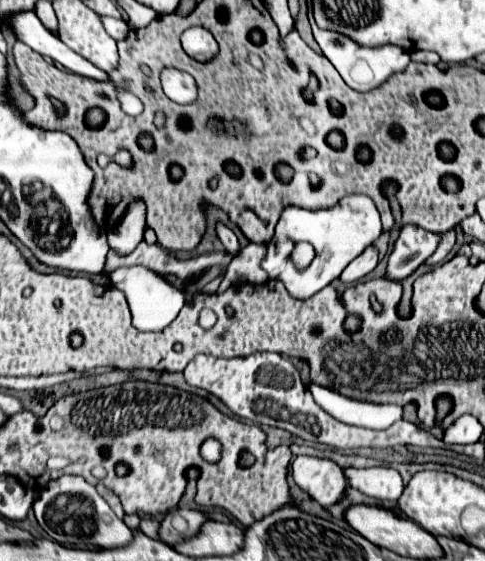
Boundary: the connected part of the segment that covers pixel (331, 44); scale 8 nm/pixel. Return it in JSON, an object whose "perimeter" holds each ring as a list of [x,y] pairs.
{"perimeter":[[[311,21],[311,23],[313,23],[315,41],[319,43],[323,55],[335,65],[335,69],[345,83],[355,91],[369,91],[369,89],[379,87],[389,75],[403,71],[411,61],[409,53],[403,51],[401,47],[395,47],[395,45],[389,45],[389,43],[385,47],[359,47],[359,43],[355,43],[353,39],[347,39],[345,35],[339,35],[335,31],[319,29],[315,21]]]}

